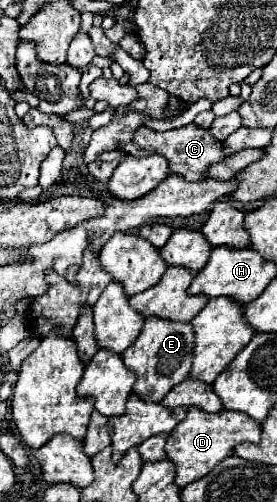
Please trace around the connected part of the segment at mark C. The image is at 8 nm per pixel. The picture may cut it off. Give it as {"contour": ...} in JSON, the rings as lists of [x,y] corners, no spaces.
{"contour":[[[195,123],[179,127],[179,129],[171,129],[171,131],[153,131],[149,127],[139,127],[135,131],[135,137],[129,143],[121,143],[119,149],[135,155],[135,157],[145,157],[151,153],[159,153],[169,161],[169,169],[171,173],[183,175],[187,181],[201,181],[203,175],[207,173],[207,169],[215,163],[221,163],[225,159],[223,155],[223,143],[219,143],[209,129],[201,129]]]}

